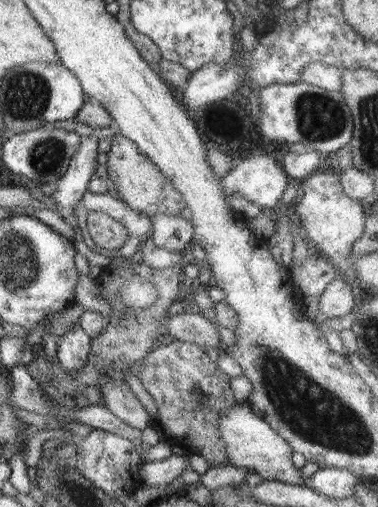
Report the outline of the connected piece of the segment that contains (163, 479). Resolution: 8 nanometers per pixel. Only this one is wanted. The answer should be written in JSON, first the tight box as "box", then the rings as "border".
{"box":[141,454,188,489],"border":[[[172,454],[162,461],[143,462],[141,475],[143,485],[164,489],[170,483],[182,477],[188,467],[188,454],[178,456]]]}

